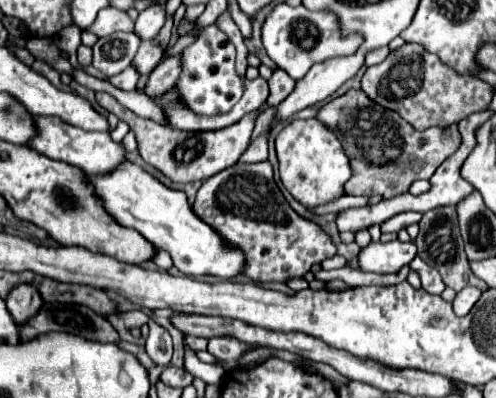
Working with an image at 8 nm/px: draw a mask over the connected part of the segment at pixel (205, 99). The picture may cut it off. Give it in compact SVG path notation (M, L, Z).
M186 18L180 20L178 26L178 38L194 34L194 42L182 50L180 62L182 62L182 74L178 76L178 84L174 84L178 92L178 100L188 108L194 110L194 114L202 116L216 116L226 114L232 110L232 106L242 98L244 86L242 78L236 72L234 60L236 60L236 48L234 44L218 30L216 24L198 28L196 22L190 22Z

